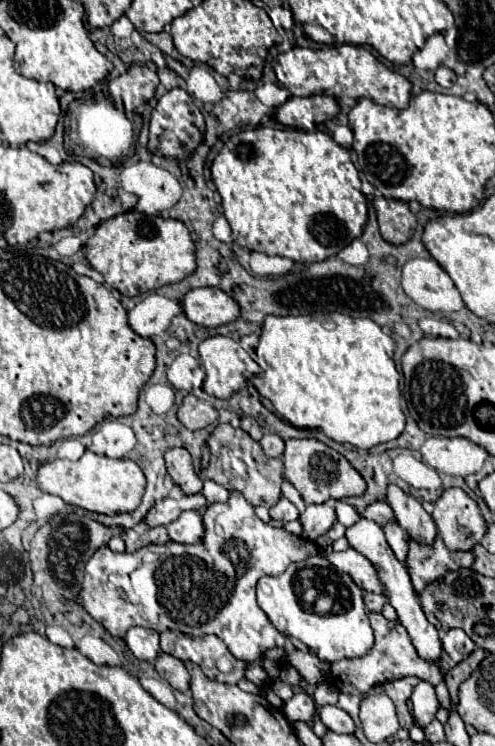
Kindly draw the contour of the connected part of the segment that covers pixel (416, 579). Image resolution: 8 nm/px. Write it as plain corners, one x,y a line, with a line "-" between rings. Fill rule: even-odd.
435,538
433,544
417,544
409,540
407,570
413,582
415,592
419,594
429,582
445,576
447,572
469,568
473,564
473,552
449,552
441,538

